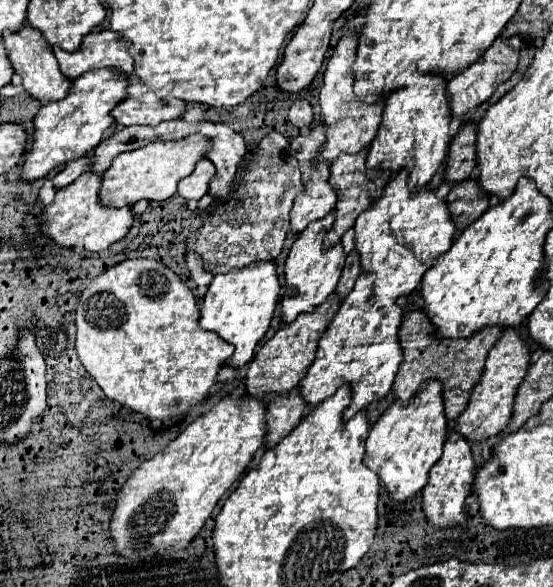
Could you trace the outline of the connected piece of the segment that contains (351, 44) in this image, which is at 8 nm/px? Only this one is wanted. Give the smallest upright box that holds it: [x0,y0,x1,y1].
[319,32,383,164]

